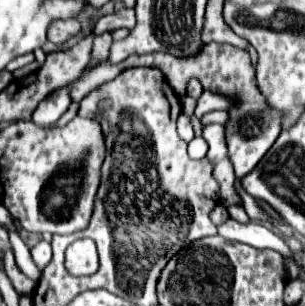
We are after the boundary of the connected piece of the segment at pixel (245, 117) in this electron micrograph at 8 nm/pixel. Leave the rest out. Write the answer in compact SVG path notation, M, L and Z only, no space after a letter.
M216 42L204 44L196 56L188 56L188 58L174 58L172 54L152 52L152 54L132 54L120 64L104 62L104 64L96 66L96 70L92 70L88 76L82 76L82 80L72 84L72 90L70 90L72 102L80 102L90 90L102 86L104 82L112 80L122 70L134 68L134 66L152 66L152 68L162 70L164 78L168 80L168 84L172 86L172 90L179 97L186 95L188 80L198 78L200 84L204 86L204 90L224 94L224 96L234 100L236 106L234 104L230 106L228 122L224 128L226 128L228 156L232 158L234 172L238 178L248 174L248 170L252 170L260 162L260 158L270 150L270 146L274 144L274 140L282 132L282 116L280 116L282 112L274 110L268 104L268 100L264 98L264 94L260 92L260 88L256 86L256 72L254 72L254 66L250 62L250 54L246 50L238 50L230 44L216 44Z

